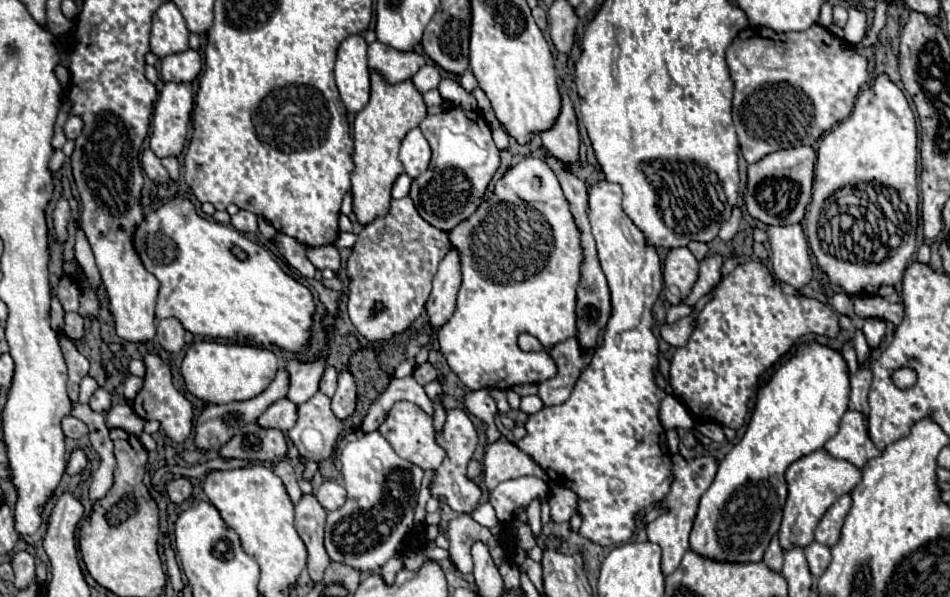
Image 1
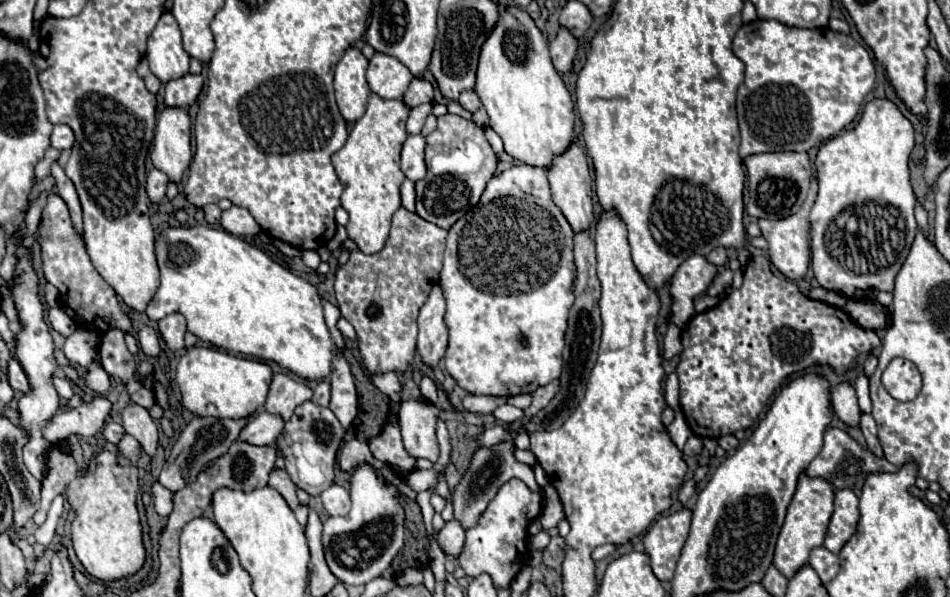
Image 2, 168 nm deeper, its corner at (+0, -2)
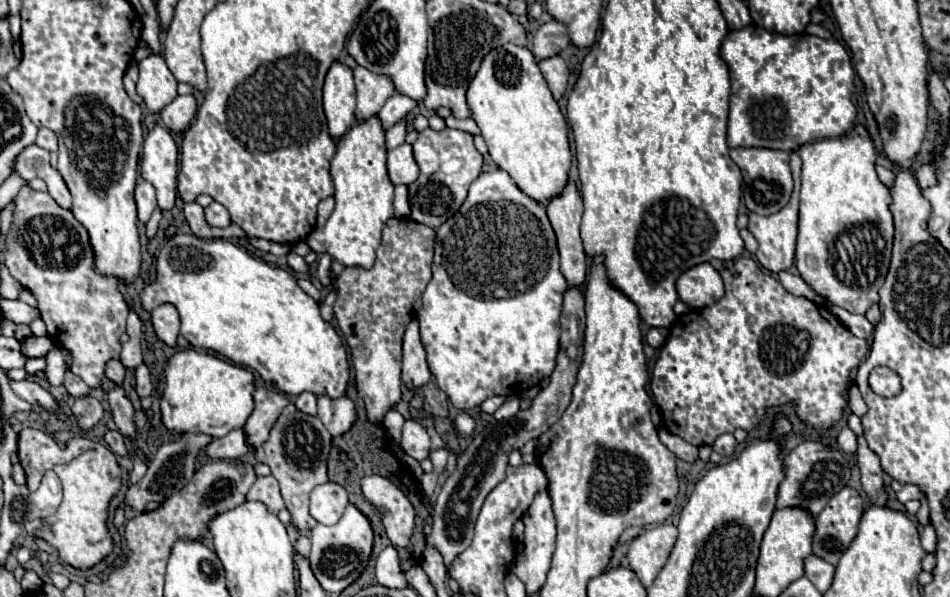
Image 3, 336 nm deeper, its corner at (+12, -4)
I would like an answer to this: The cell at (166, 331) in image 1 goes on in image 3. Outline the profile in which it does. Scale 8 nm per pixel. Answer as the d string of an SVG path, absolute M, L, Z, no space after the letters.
M161 305L155 311L151 311L151 323L157 333L157 337L169 345L175 347L177 335L179 335L179 313L173 305Z

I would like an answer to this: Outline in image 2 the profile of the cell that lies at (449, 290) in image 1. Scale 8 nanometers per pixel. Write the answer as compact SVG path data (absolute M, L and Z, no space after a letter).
M435 285L429 293L427 303L419 311L419 337L417 337L417 353L421 361L435 369L445 355L447 349L447 327L443 323L445 315L445 299L441 295L441 287Z

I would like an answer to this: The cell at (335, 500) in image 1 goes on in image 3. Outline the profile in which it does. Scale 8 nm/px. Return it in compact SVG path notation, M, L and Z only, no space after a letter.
M323 483L311 493L311 515L323 525L333 525L341 519L347 503L347 491L341 485Z

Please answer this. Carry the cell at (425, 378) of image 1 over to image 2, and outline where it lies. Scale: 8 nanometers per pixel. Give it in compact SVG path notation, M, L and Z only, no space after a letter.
M423 377L419 389L421 389L423 399L427 399L429 403L435 403L437 401L437 387L435 387L435 383L433 383L431 377Z

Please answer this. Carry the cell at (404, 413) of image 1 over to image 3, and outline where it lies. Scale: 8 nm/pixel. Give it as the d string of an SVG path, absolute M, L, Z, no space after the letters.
M407 419L403 425L403 435L401 435L401 447L407 455L411 455L417 461L427 459L431 443L429 443L429 435L427 429L415 421L415 419Z

